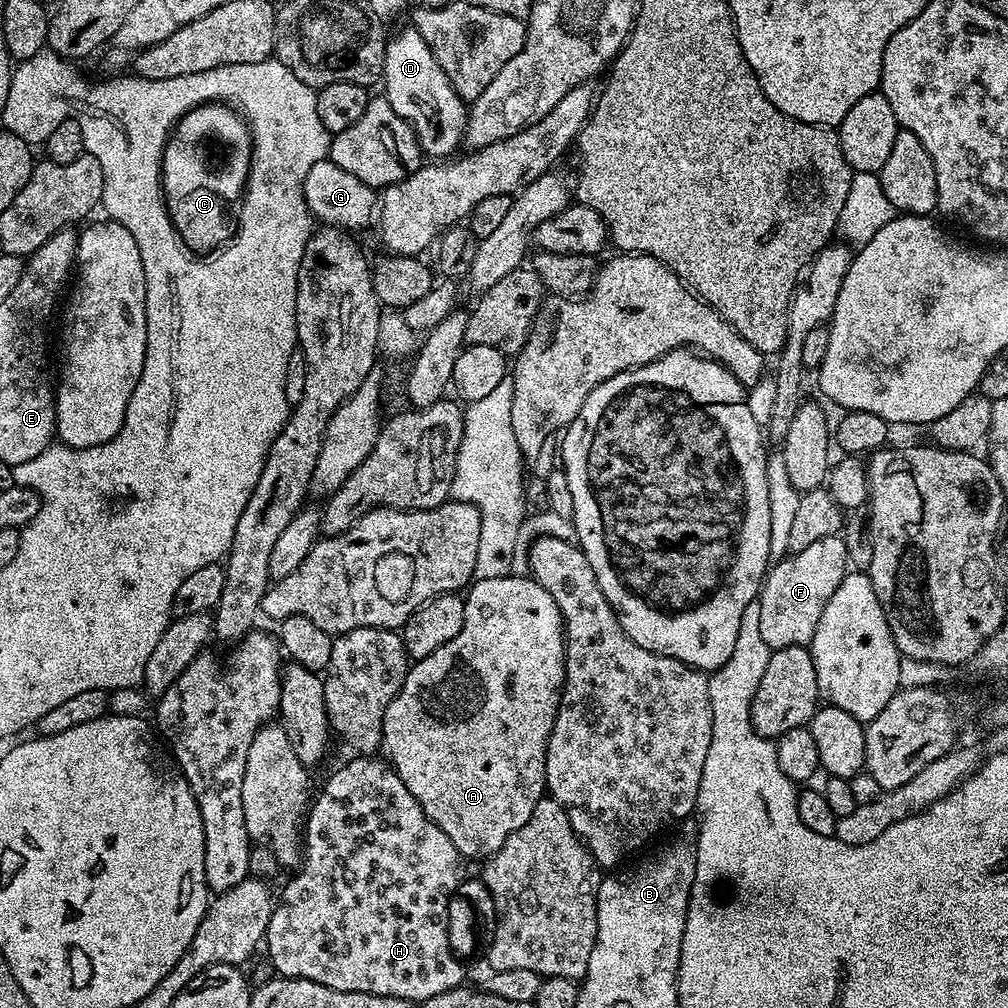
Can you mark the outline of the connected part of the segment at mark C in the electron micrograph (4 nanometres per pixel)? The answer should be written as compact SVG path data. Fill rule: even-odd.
M209 102L191 108L185 116L176 121L168 141L164 143L164 153L160 159L160 186L164 190L164 206L174 230L190 251L197 254L211 254L224 247L236 234L238 213L244 199L244 189L248 182L248 169L252 163L252 130L248 121L235 107L223 102ZM204 140L217 140L224 144L228 157L224 164L211 168L204 159L208 152Z

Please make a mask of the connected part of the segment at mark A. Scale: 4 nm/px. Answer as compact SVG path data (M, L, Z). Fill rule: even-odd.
M509 574L502 578L486 578L485 580L476 580L475 583L467 589L464 596L464 609L466 618L462 622L462 630L446 646L438 646L434 654L426 658L415 661L409 667L406 678L398 690L398 694L386 706L386 714L382 722L382 752L386 757L387 763L402 778L406 790L414 794L418 806L454 842L454 846L460 851L461 857L480 856L487 858L495 854L499 848L522 826L526 826L526 818L534 814L534 806L545 799L546 785L546 746L550 738L550 730L554 726L554 718L558 714L560 705L560 692L564 688L564 618L561 616L554 598L542 590L542 586L537 580L532 579L531 575L516 576Z

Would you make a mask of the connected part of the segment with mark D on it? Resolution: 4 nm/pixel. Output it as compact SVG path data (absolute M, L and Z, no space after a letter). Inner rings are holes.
M405 26L401 32L393 36L391 33L386 46L383 84L383 95L390 106L394 106L394 114L401 116L414 130L420 151L425 157L448 158L456 147L461 147L464 127L468 124L468 108L454 86L450 86L446 70L438 66L438 58L434 58L426 38L422 38L416 28Z

